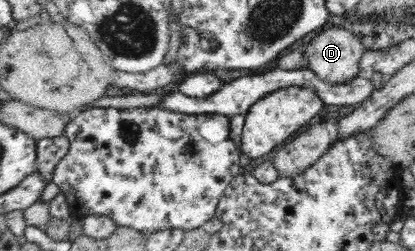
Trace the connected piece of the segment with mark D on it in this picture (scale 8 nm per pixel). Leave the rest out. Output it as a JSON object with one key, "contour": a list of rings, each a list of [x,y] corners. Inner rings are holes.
{"contour":[[[333,27],[312,39],[307,49],[309,68],[318,79],[344,85],[360,75],[363,46],[349,27]]]}

